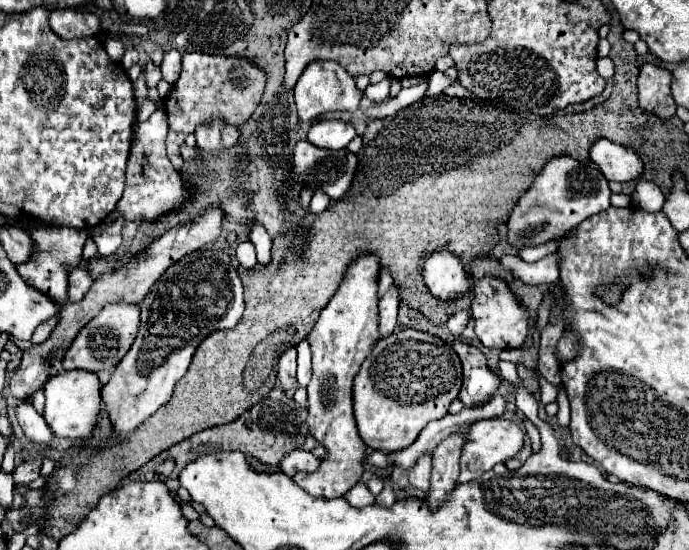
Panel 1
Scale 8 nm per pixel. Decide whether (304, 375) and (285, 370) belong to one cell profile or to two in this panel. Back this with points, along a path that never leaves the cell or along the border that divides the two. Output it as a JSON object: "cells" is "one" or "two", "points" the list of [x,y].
{"cells":"two","points":[[296,346],[296,378],[298,383]]}

